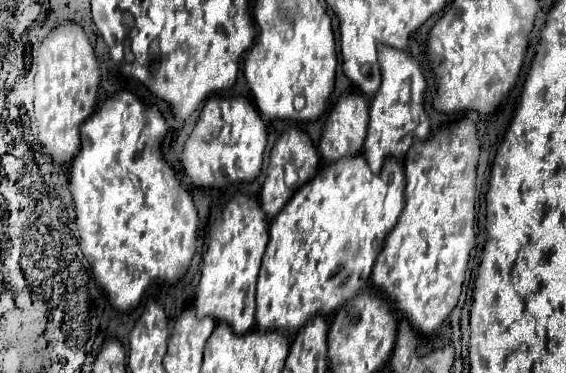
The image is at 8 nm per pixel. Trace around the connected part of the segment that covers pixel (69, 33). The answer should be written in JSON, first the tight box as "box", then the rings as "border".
{"box":[35,24,99,164],"border":[[[65,24],[55,28],[39,48],[39,62],[35,74],[35,122],[37,122],[37,140],[43,152],[47,152],[53,164],[69,164],[79,150],[81,140],[81,124],[95,112],[97,104],[97,90],[99,90],[99,62],[93,54],[93,46],[85,36],[81,26]]]}

